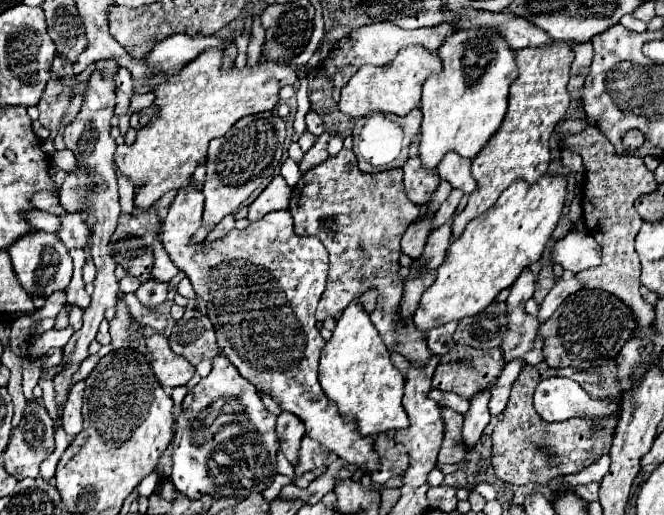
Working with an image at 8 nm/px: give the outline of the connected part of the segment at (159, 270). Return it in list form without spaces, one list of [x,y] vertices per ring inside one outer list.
[[[154,240],[154,270],[152,276],[158,282],[170,282],[174,276],[178,276],[180,270],[174,266],[174,262],[166,256],[166,250],[162,248],[160,240]]]

